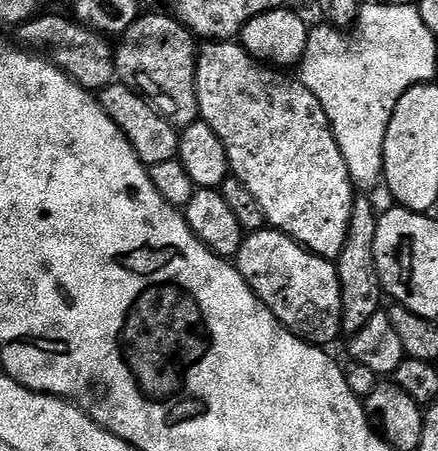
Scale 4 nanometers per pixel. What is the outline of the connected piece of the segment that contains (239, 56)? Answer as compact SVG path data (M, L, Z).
M207 41L198 48L195 60L195 89L197 91L197 105L199 106L199 119L207 123L212 133L223 143L224 153L227 155L227 166L230 174L239 180L239 183L253 195L257 205L263 210L263 218L274 230L287 235L295 243L300 243L312 255L319 255L322 259L338 260L345 245L345 237L349 233L349 217L357 198L356 188L349 177L349 169L345 165L345 157L341 157L341 149L331 132L329 117L325 117L325 109L321 109L321 101L309 93L306 85L298 78L286 79L286 74L272 69L267 65L260 65L246 49L235 41Z

